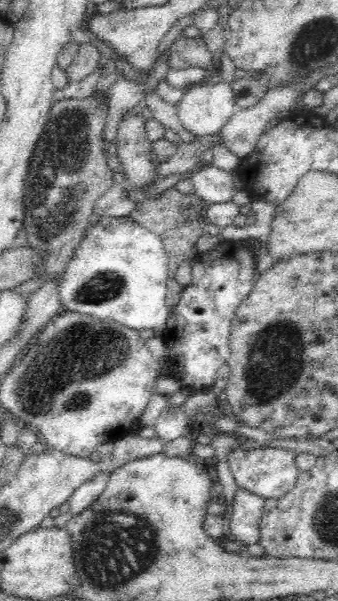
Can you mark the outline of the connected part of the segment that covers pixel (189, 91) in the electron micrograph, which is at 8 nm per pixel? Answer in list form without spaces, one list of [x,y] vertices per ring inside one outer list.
[[[224,77],[217,84],[195,82],[183,90],[181,100],[177,102],[178,117],[181,124],[195,136],[219,133],[221,127],[239,110],[231,78]]]

